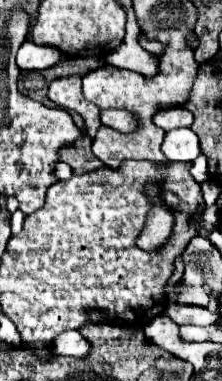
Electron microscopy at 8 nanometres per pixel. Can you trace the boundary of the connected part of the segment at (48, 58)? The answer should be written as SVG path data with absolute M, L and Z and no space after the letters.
M29 39L21 45L17 53L17 65L19 69L25 69L25 71L45 71L59 65L63 59L67 59L67 55L59 53L59 49L35 45Z

